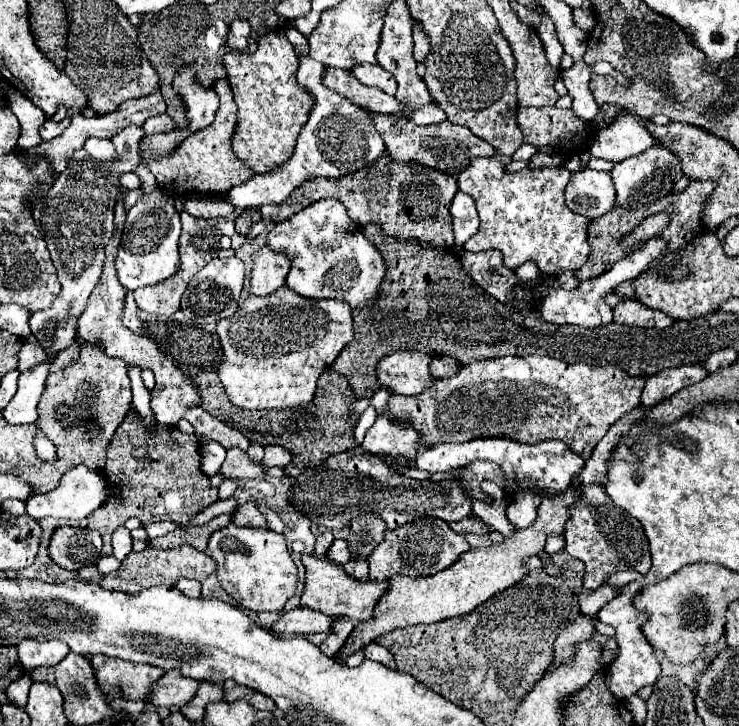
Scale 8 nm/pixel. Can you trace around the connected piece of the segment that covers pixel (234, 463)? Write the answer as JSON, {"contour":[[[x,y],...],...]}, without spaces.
{"contour":[[[228,450],[226,462],[220,468],[220,474],[224,478],[256,478],[256,476],[266,476],[266,468],[262,464],[254,464],[250,462],[248,454],[240,452],[240,450]]]}

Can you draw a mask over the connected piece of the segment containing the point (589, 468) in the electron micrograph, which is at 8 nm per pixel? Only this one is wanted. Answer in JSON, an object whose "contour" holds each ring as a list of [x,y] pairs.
{"contour":[[[642,406],[634,408],[632,411],[625,414],[623,417],[608,430],[608,434],[596,444],[596,448],[592,450],[592,456],[586,460],[584,470],[578,476],[580,484],[598,484],[602,486],[606,482],[606,460],[610,458],[610,450],[614,448],[614,444],[618,442],[618,436],[624,436],[628,430],[628,424],[632,424],[638,418],[641,418],[645,413]]]}

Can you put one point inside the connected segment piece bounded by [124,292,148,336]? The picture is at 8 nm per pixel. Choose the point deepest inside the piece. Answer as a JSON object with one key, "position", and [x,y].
{"position":[131,319]}

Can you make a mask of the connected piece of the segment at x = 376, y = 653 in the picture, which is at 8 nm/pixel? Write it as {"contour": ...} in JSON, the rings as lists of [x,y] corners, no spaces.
{"contour":[[[372,642],[372,644],[364,646],[364,648],[362,648],[362,652],[364,652],[366,660],[374,660],[374,662],[384,664],[386,668],[396,670],[396,666],[394,666],[394,658],[392,658],[392,654],[388,652],[388,648],[384,648],[384,646],[380,646],[380,644],[374,644],[374,642]]]}

